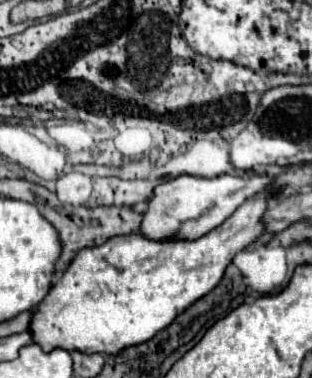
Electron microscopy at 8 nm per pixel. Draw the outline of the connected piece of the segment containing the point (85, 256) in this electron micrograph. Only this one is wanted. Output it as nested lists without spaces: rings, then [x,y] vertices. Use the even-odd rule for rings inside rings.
[[[269,186],[265,188],[263,192],[247,198],[247,202],[243,202],[243,206],[239,206],[239,210],[235,210],[235,214],[231,218],[227,218],[221,226],[217,226],[215,230],[211,230],[209,234],[197,238],[197,240],[151,240],[151,238],[145,238],[143,234],[127,234],[123,238],[111,238],[111,242],[105,242],[103,246],[93,246],[93,248],[87,248],[87,250],[81,250],[75,260],[71,262],[71,266],[65,270],[65,274],[61,276],[61,280],[51,288],[51,292],[45,296],[45,300],[39,304],[39,308],[35,310],[33,314],[33,320],[31,320],[31,326],[29,330],[33,332],[33,340],[45,350],[53,350],[53,348],[63,348],[67,352],[83,352],[83,354],[93,354],[93,352],[99,352],[99,354],[117,354],[119,350],[125,350],[127,346],[137,346],[137,344],[143,344],[147,340],[151,340],[155,334],[159,334],[161,330],[165,330],[181,312],[185,312],[193,302],[197,302],[199,298],[203,298],[205,294],[209,294],[217,284],[219,280],[223,278],[225,274],[225,268],[231,264],[231,258],[245,250],[247,246],[251,246],[261,234],[265,234],[265,212],[271,204],[271,200],[275,196],[279,196],[279,188],[277,186]]]

